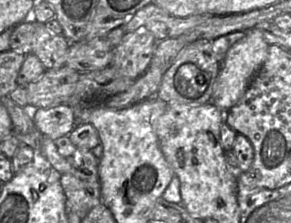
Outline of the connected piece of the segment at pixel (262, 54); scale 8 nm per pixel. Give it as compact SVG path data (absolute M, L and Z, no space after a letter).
M258 29L247 30L221 63L211 103L224 112L236 105L268 57L269 44Z

